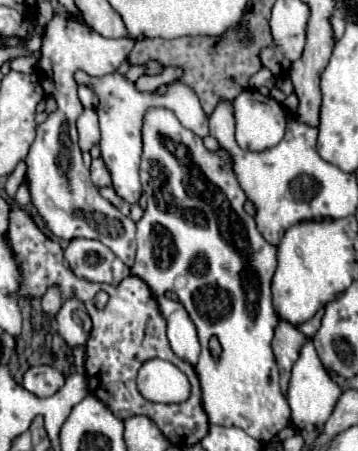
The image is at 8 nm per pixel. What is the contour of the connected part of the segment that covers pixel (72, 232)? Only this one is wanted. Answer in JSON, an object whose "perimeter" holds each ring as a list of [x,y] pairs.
{"perimeter":[[[54,16],[44,30],[42,56],[38,62],[38,72],[42,88],[58,102],[58,110],[48,116],[44,124],[36,130],[36,140],[26,156],[26,184],[30,190],[32,204],[40,218],[46,222],[50,232],[62,240],[92,238],[106,244],[126,266],[134,264],[136,256],[136,224],[120,214],[106,198],[100,196],[98,188],[90,180],[90,170],[82,162],[82,152],[78,148],[76,118],[80,116],[82,104],[78,100],[78,84],[74,80],[76,70],[84,70],[90,76],[104,76],[116,72],[122,60],[130,54],[134,46],[132,38],[104,38],[96,34],[86,24],[76,22],[74,16],[60,18]]]}

